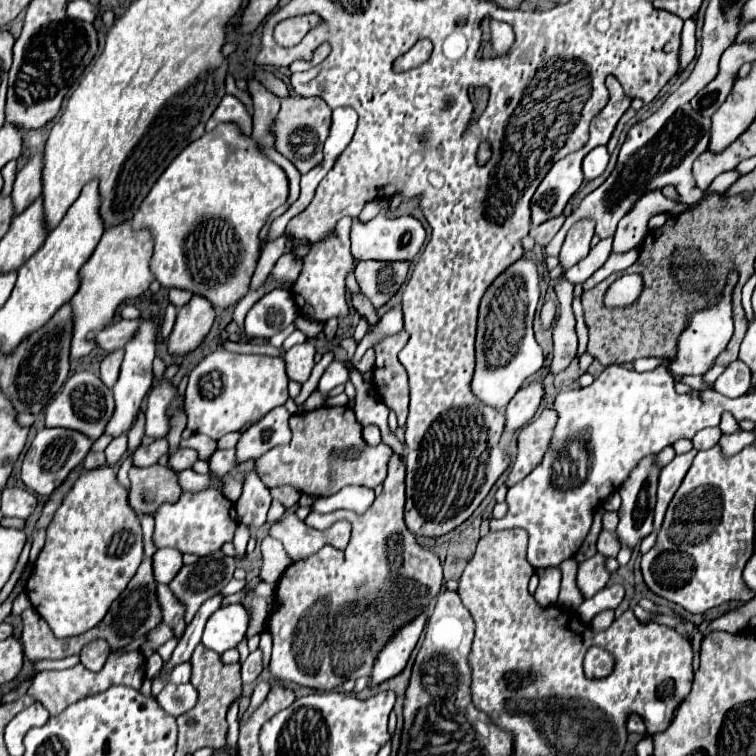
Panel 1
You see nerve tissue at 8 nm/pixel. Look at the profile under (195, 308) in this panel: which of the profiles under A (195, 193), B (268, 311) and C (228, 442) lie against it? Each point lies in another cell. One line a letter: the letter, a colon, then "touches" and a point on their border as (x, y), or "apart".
A: touches (209, 299)
B: apart
C: apart

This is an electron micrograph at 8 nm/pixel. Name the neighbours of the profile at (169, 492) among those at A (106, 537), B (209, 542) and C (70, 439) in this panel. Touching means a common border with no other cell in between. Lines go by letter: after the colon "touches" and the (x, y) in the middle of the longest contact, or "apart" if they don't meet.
A: touches (131, 506)
B: touches (165, 502)
C: apart

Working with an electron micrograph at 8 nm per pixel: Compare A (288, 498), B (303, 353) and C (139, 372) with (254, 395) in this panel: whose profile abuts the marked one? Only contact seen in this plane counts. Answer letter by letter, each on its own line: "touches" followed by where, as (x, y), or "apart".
A: apart
B: touches (285, 368)
C: apart

